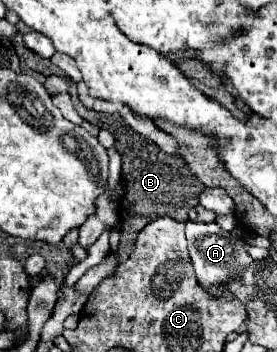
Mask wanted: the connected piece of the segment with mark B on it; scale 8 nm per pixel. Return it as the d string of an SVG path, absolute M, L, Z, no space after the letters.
M100 115L96 125L100 129L108 129L114 135L114 147L122 155L122 179L126 185L126 195L122 199L122 227L118 249L118 259L122 261L134 249L140 229L144 229L144 225L152 223L156 217L168 215L176 221L186 221L188 211L198 205L198 197L204 191L204 183L190 171L188 163L182 157L168 155L156 149L152 141L132 131L124 121L118 121L118 117Z

